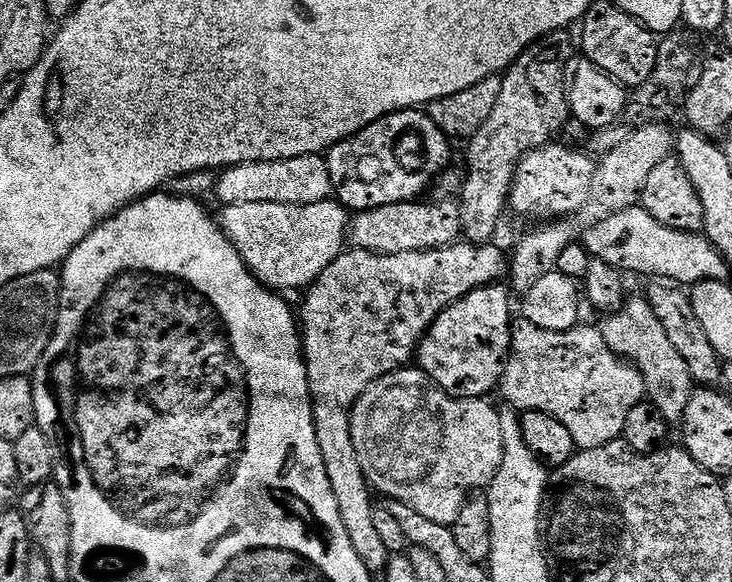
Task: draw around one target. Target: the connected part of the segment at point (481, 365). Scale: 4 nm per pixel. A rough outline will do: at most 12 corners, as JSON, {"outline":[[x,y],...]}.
{"outline":[[487,284],[418,345],[449,396],[497,391],[514,339],[509,289]]}

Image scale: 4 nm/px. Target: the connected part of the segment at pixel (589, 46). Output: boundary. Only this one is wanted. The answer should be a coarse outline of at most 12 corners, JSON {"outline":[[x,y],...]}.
{"outline":[[610,2],[584,16],[580,48],[628,90],[649,79],[654,36]]}

